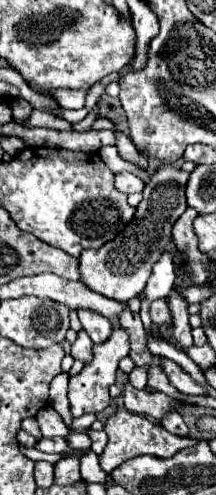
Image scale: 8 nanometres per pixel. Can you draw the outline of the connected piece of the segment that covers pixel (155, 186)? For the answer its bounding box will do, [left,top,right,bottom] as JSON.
[79,166,189,302]

